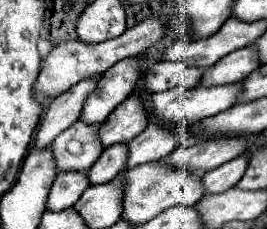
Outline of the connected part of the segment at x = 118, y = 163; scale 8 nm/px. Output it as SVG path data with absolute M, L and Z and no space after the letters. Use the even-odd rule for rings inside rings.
M118 143L118 145L112 145L110 149L104 149L102 155L98 157L98 161L88 171L90 183L100 185L100 183L112 181L126 167L126 161L128 161L126 143Z

